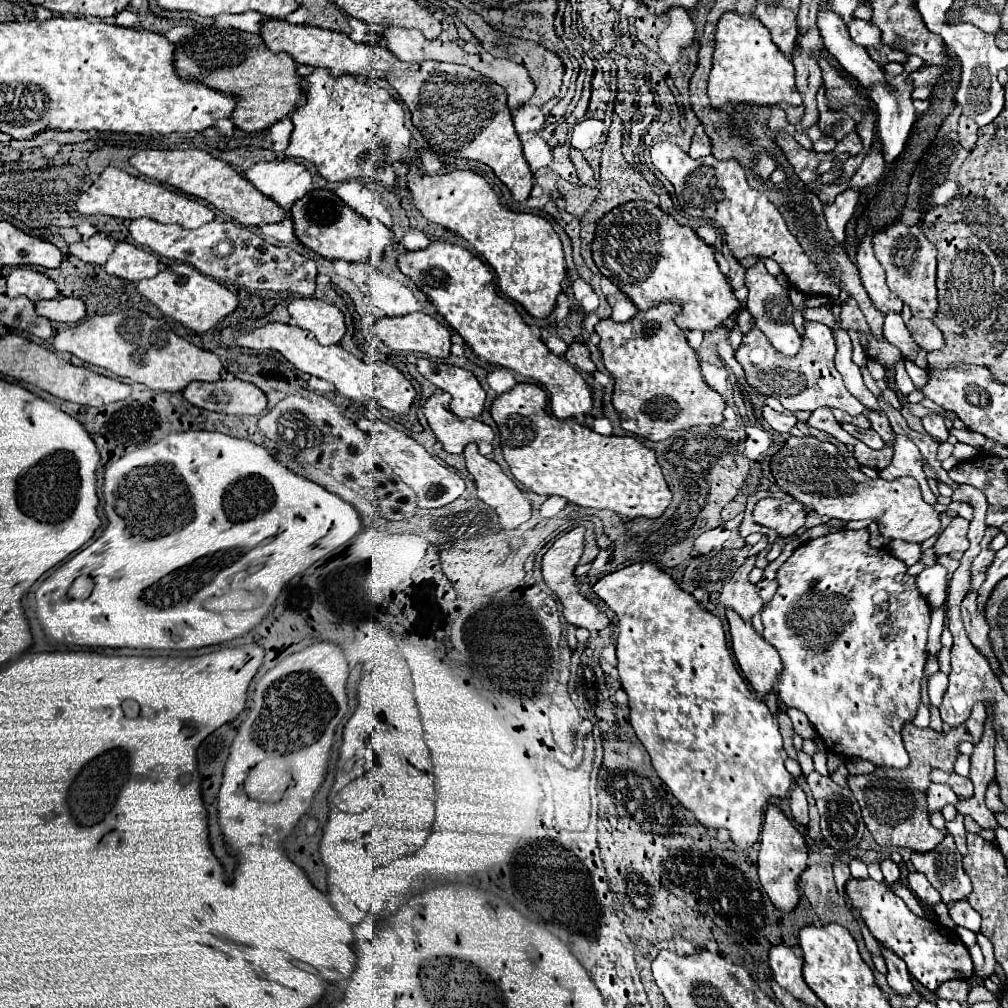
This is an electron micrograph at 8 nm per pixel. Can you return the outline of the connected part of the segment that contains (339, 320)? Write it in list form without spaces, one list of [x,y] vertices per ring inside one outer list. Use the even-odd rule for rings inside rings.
[[[299,298],[293,300],[287,310],[293,324],[313,332],[319,344],[329,346],[341,342],[345,334],[345,318],[333,304],[317,298]]]

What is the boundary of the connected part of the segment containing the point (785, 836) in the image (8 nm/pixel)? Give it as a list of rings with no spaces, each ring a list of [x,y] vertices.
[[[769,804],[765,812],[763,830],[761,830],[761,848],[759,848],[757,868],[759,868],[759,880],[763,884],[763,890],[769,894],[771,902],[783,912],[793,910],[799,902],[797,880],[801,872],[807,868],[807,858],[809,858],[809,850],[807,850],[805,836],[799,832],[799,826],[793,826],[793,818],[785,816],[779,806]]]

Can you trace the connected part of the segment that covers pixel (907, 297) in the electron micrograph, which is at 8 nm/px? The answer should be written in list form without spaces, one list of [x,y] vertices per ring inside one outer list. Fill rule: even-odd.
[[[901,222],[889,226],[883,232],[877,232],[873,238],[873,250],[887,274],[889,290],[901,298],[913,312],[915,318],[933,320],[937,314],[937,286],[935,286],[935,246],[925,238],[919,226],[905,226]]]

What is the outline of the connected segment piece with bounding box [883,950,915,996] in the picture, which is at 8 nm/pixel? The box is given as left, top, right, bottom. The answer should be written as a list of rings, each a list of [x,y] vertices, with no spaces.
[[[883,950],[883,958],[887,962],[889,974],[887,974],[887,984],[901,996],[909,996],[915,992],[915,986],[911,982],[911,974],[907,970],[907,966],[889,950]]]

